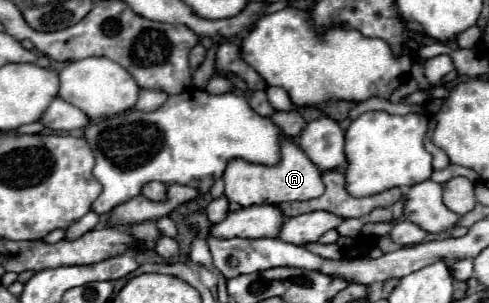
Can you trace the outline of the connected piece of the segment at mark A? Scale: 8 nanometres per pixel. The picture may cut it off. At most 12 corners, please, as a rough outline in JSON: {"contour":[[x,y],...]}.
{"contour":[[280,140],[280,162],[234,158],[224,194],[240,206],[312,200],[320,170]]}

